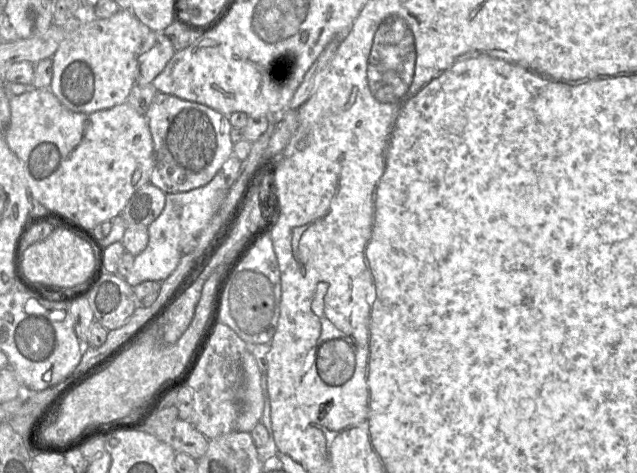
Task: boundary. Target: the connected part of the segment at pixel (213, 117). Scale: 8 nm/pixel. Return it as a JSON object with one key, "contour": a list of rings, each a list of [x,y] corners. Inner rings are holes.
{"contour":[[[157,92],[146,114],[153,140],[153,170],[150,183],[166,194],[187,192],[208,184],[233,155],[230,132],[233,128],[228,117],[203,104]]]}

